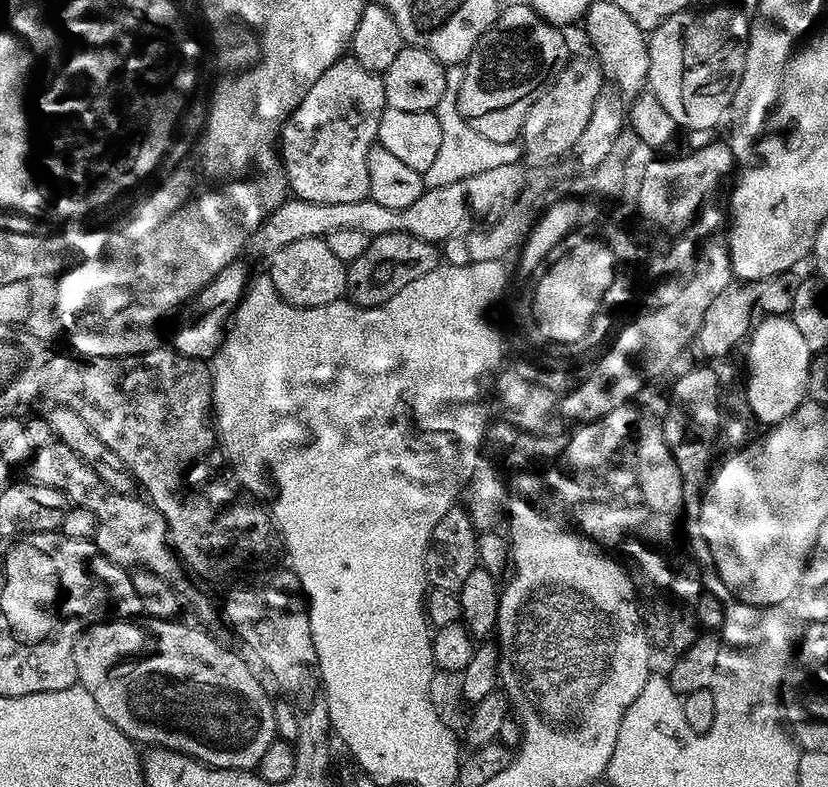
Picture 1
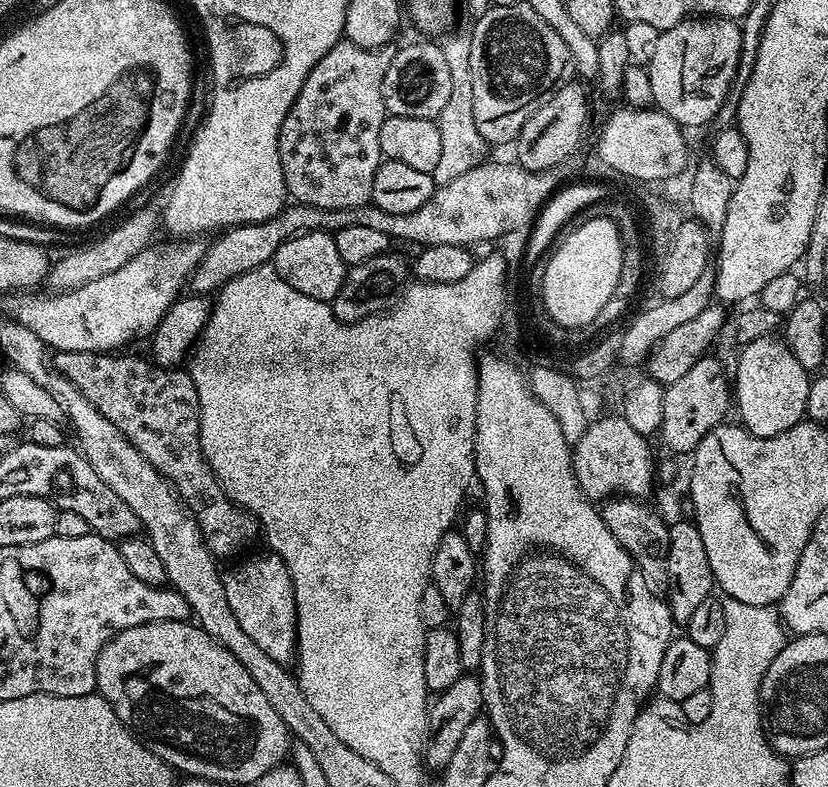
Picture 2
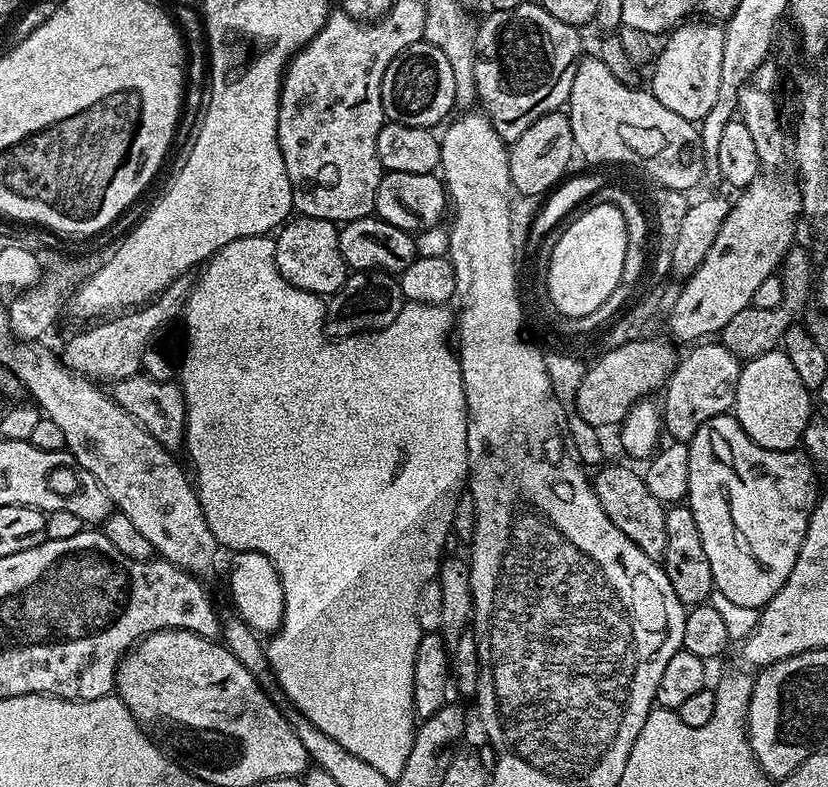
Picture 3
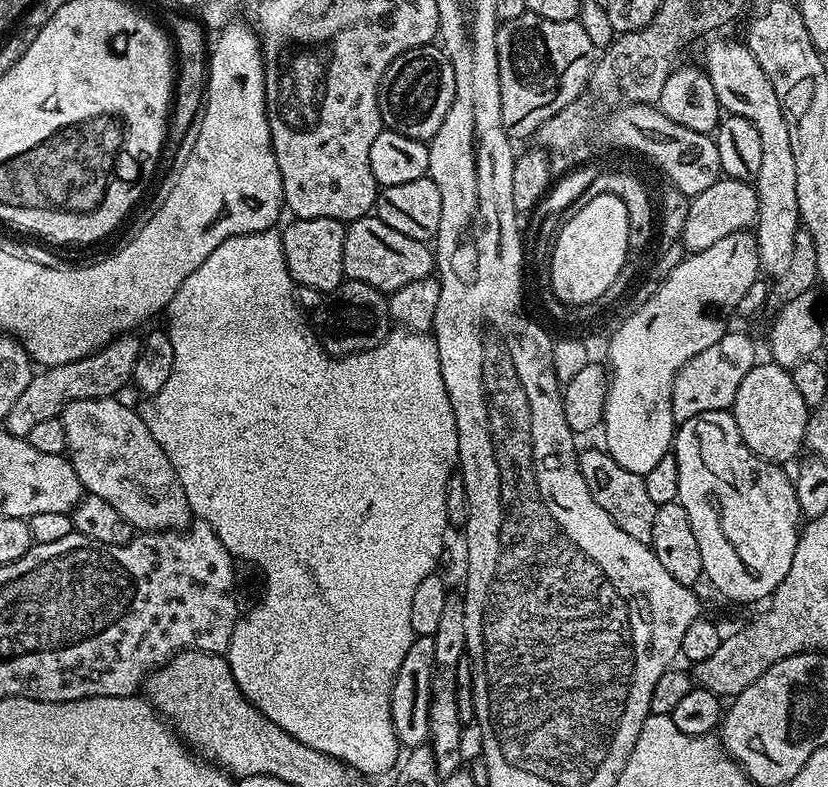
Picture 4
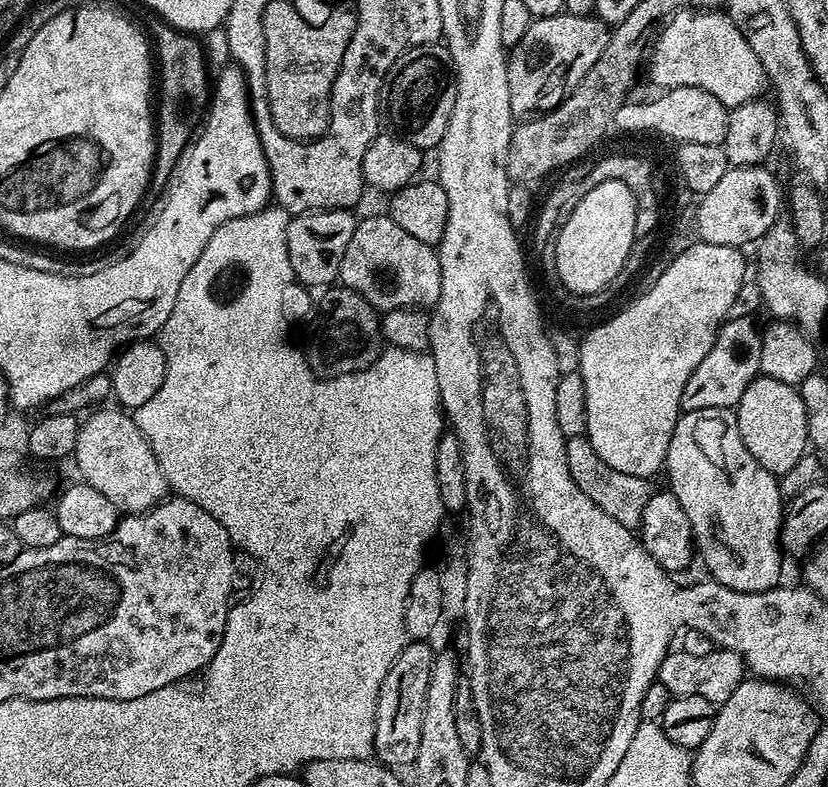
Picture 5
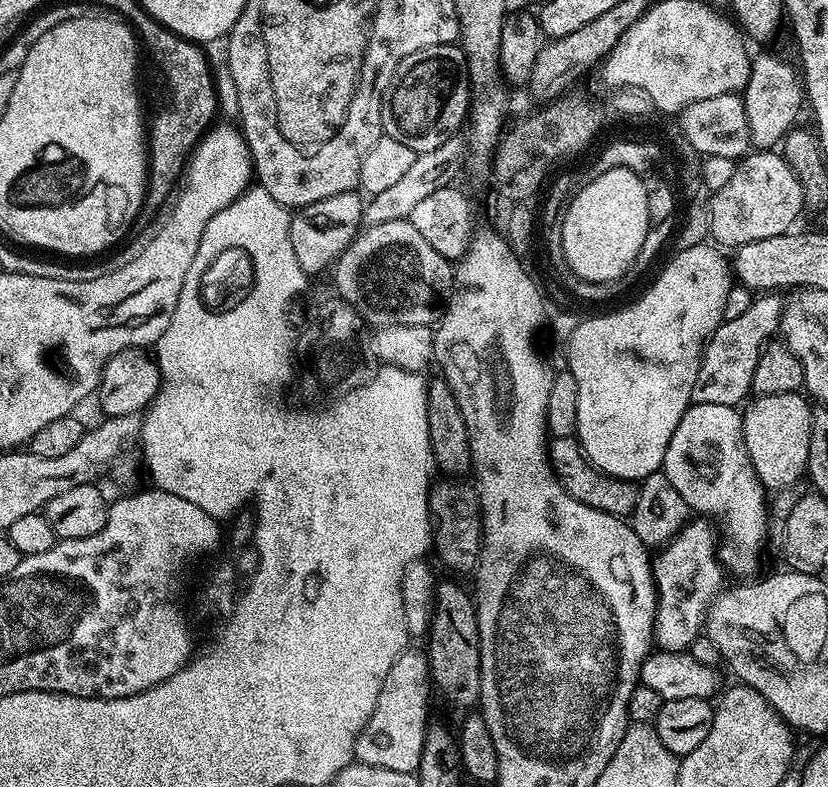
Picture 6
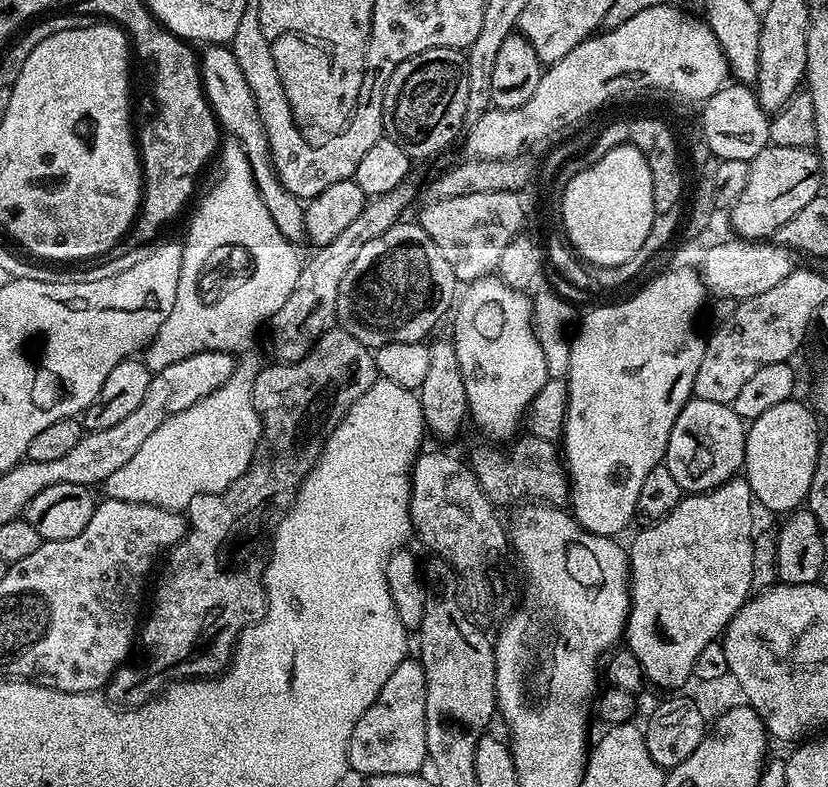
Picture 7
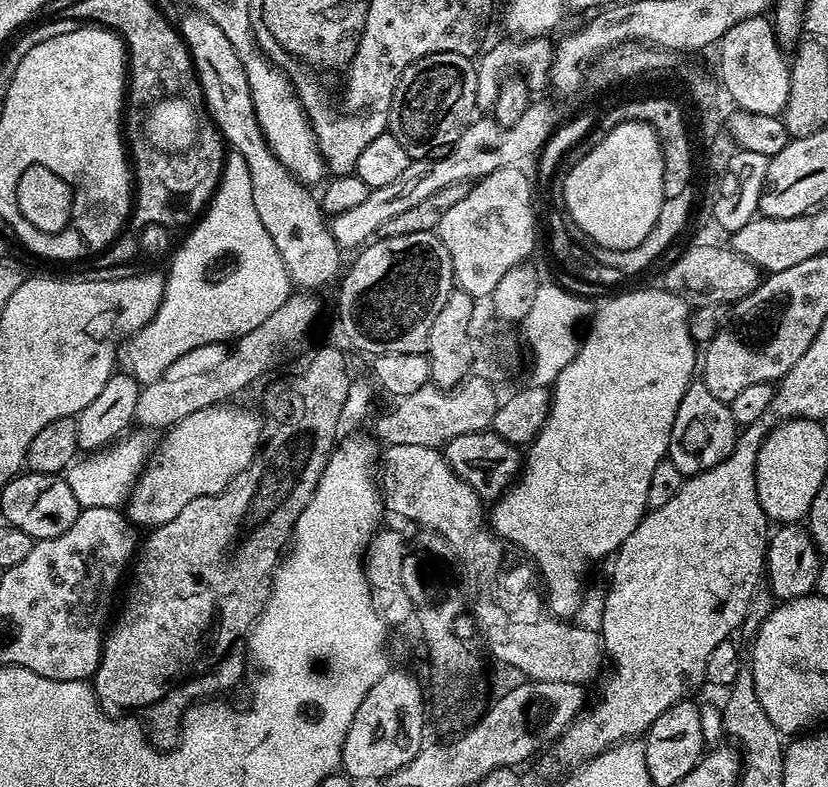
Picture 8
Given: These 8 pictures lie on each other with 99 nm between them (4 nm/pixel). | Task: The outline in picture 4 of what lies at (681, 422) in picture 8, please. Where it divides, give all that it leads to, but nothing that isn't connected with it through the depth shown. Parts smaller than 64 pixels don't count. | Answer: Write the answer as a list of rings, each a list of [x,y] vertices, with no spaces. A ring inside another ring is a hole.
[[[710,410],[679,424],[674,432],[674,456],[675,452],[675,499],[686,510],[690,530],[694,530],[694,538],[698,538],[698,551],[702,554],[706,580],[736,604],[767,601],[782,578],[790,574],[790,562],[794,562],[794,550],[802,531],[793,477],[787,476],[779,463],[764,460],[751,452],[746,442],[742,442],[738,422],[734,422],[728,410]]]

